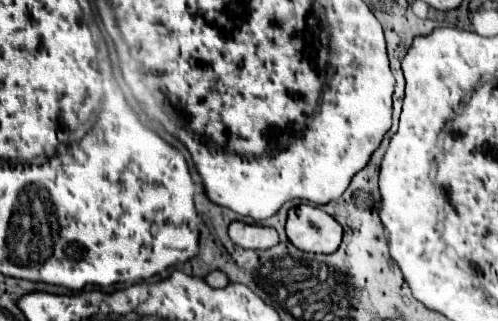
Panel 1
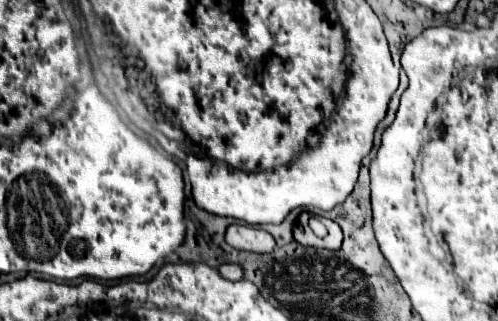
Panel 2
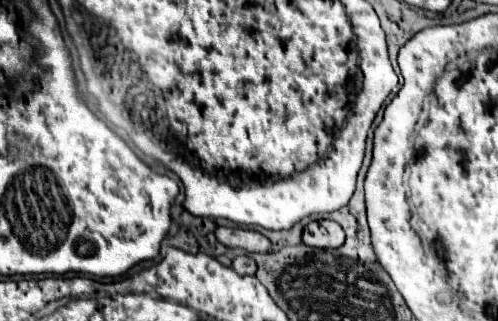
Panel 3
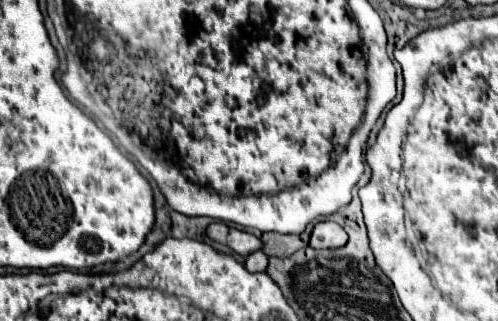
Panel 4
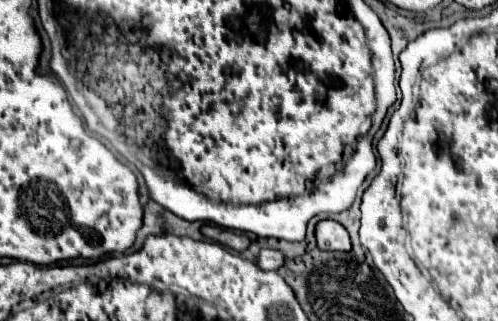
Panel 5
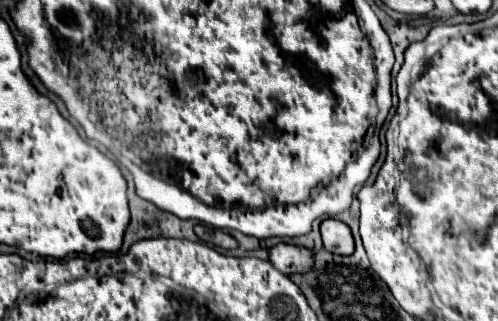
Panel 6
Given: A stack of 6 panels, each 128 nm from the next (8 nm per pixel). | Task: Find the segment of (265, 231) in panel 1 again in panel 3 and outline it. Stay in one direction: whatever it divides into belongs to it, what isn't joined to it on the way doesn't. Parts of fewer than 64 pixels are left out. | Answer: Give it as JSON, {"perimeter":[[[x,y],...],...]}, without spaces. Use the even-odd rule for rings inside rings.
{"perimeter":[[[220,226],[216,230],[216,238],[224,246],[242,248],[246,252],[270,252],[270,246],[272,246],[272,242],[264,234],[254,232],[254,230],[244,230],[244,228]]]}

